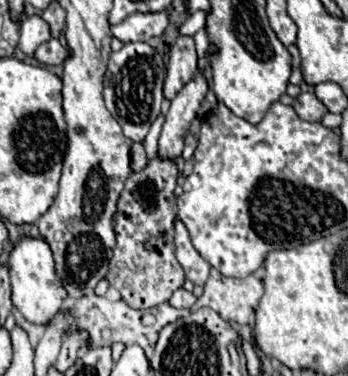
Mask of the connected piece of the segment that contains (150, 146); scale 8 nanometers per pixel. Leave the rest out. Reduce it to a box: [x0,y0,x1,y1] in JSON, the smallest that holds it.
[143,114,165,161]

